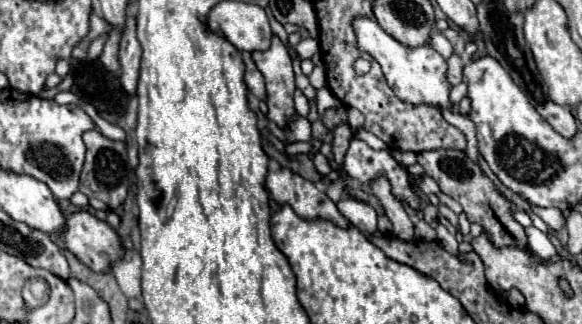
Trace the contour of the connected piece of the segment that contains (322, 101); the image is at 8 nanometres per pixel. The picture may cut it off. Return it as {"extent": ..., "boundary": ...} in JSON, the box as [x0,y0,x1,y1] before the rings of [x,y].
{"extent":[316,87,344,117],"boundary":[[[328,87],[321,88],[316,93],[317,96],[317,108],[320,117],[328,108],[341,108],[344,105],[330,92]]]}

